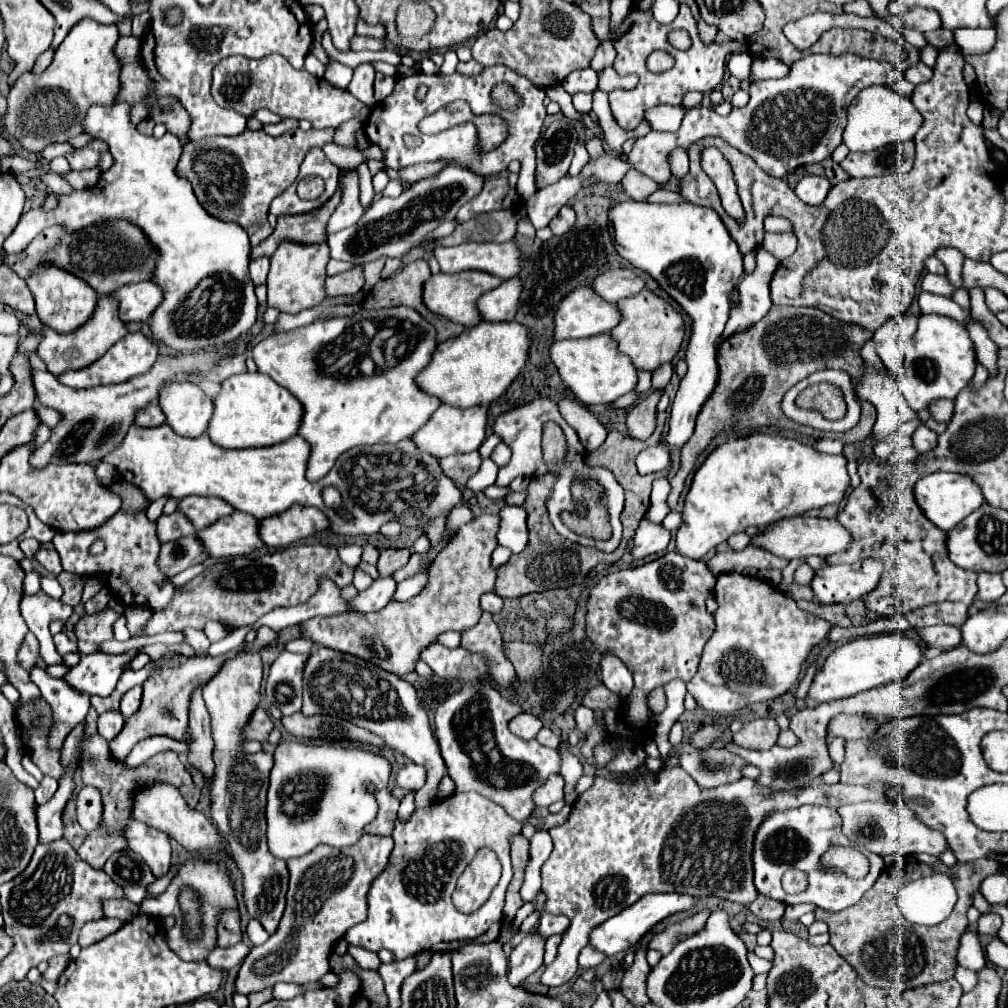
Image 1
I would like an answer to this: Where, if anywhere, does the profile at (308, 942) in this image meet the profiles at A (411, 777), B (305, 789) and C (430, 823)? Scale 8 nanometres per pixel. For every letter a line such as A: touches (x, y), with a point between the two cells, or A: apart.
A: apart
B: touches (327, 845)
C: touches (372, 886)

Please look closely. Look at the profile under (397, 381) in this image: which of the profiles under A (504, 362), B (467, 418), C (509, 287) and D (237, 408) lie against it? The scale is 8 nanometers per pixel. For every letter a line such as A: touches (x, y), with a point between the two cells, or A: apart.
A: touches (421, 372)
B: touches (427, 421)
C: apart
D: touches (290, 392)

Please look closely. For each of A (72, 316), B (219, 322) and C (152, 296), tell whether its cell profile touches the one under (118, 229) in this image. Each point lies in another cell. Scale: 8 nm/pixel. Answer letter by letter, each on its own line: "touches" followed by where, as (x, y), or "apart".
A: touches (66, 270)
B: touches (92, 225)
C: touches (130, 284)

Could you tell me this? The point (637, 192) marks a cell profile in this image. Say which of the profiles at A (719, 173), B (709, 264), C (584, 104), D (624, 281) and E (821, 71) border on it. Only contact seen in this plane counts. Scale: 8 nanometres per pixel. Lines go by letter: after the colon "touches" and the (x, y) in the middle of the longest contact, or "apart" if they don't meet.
A: apart
B: touches (636, 200)
C: apart
D: apart
E: touches (648, 176)

